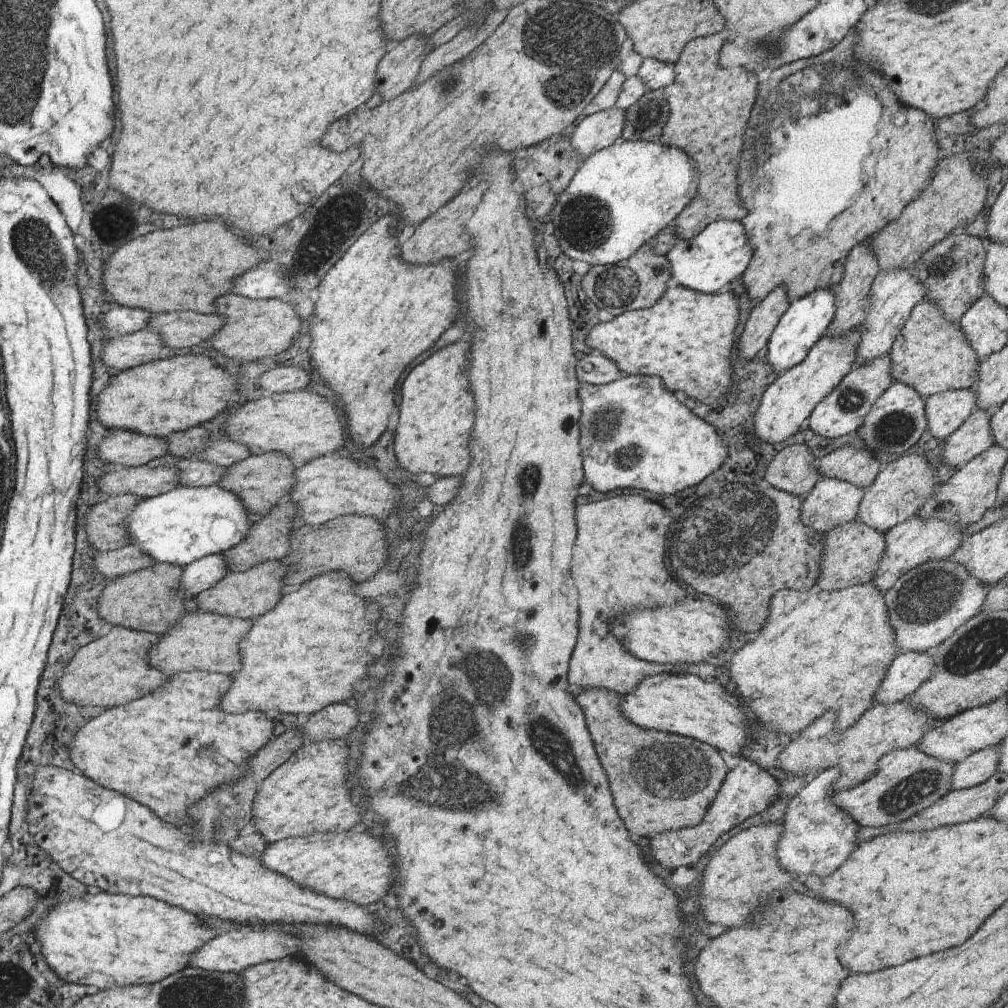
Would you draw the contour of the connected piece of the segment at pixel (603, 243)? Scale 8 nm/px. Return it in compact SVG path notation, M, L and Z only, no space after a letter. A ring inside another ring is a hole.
M620 136L613 145L584 158L581 168L553 208L554 235L565 254L573 260L584 260L592 265L617 265L654 240L660 230L673 224L693 201L698 187L698 166L694 166L694 159L680 147L668 146L661 140L631 141Z

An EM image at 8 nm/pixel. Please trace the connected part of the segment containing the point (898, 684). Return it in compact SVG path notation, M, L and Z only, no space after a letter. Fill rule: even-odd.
M929 650L924 653L900 652L887 670L875 694L875 702L894 704L910 698L922 683L935 674L937 662Z

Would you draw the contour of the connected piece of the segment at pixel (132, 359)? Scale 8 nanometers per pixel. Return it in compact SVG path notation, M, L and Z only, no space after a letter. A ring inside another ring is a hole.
M142 329L127 335L108 336L108 344L101 352L102 367L114 368L114 372L126 371L144 363L172 356L172 349L165 346L163 336L152 329Z

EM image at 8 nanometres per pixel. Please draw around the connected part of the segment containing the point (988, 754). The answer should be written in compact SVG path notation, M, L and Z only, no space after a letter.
M992 745L974 751L968 758L957 762L952 777L952 788L967 789L983 782L998 772L999 746Z

